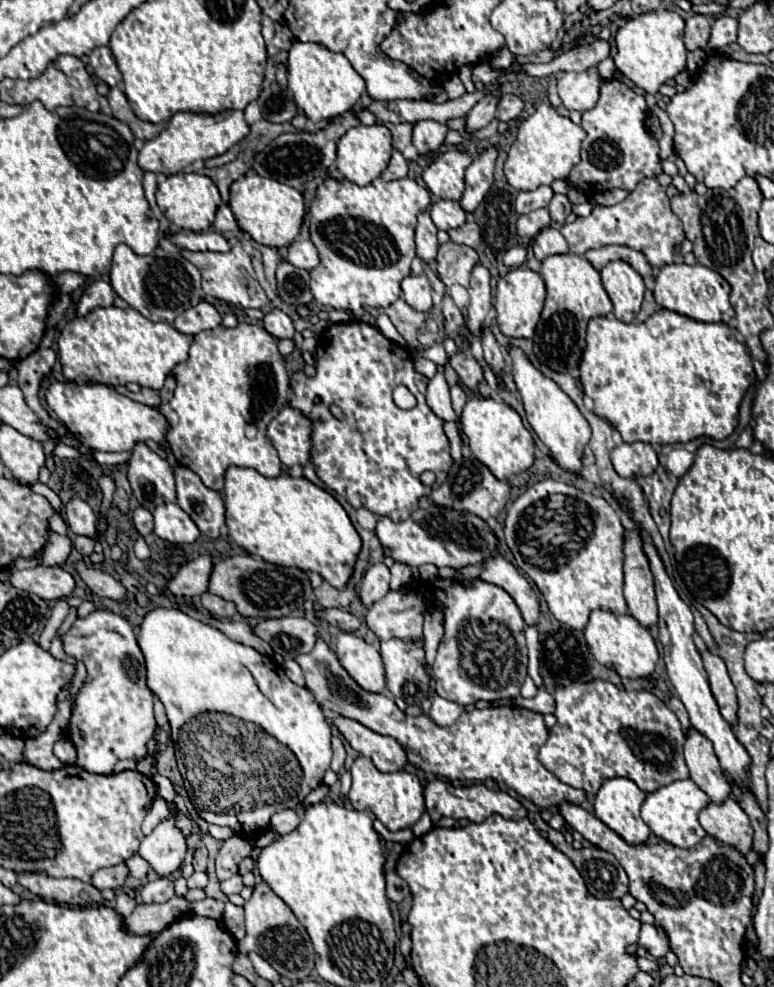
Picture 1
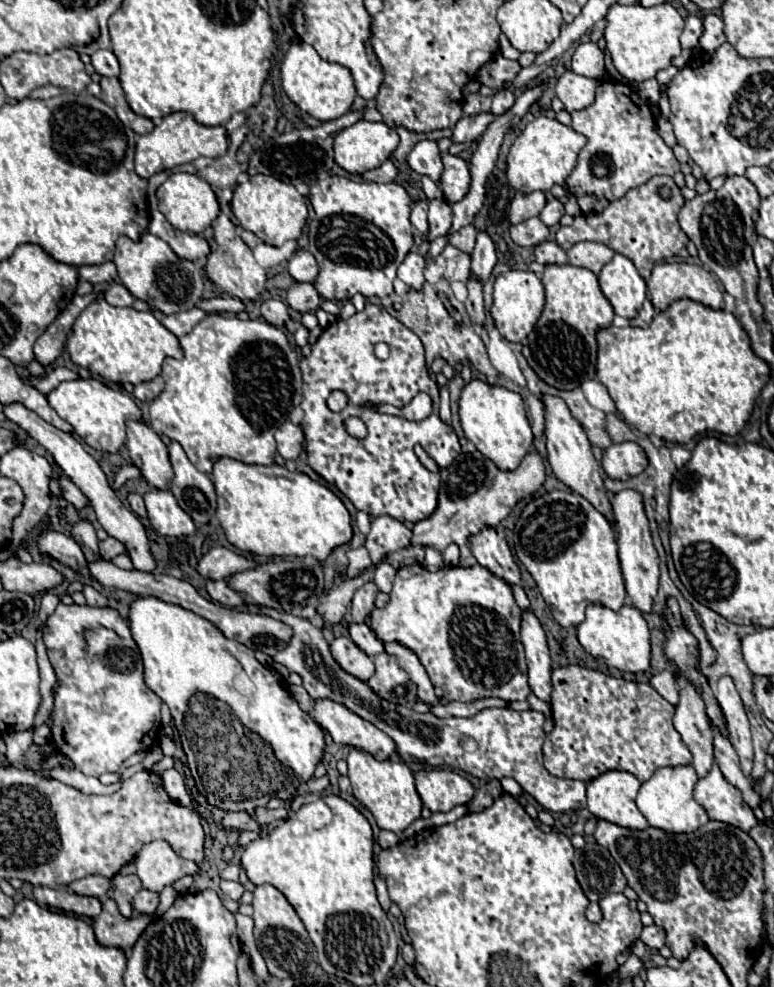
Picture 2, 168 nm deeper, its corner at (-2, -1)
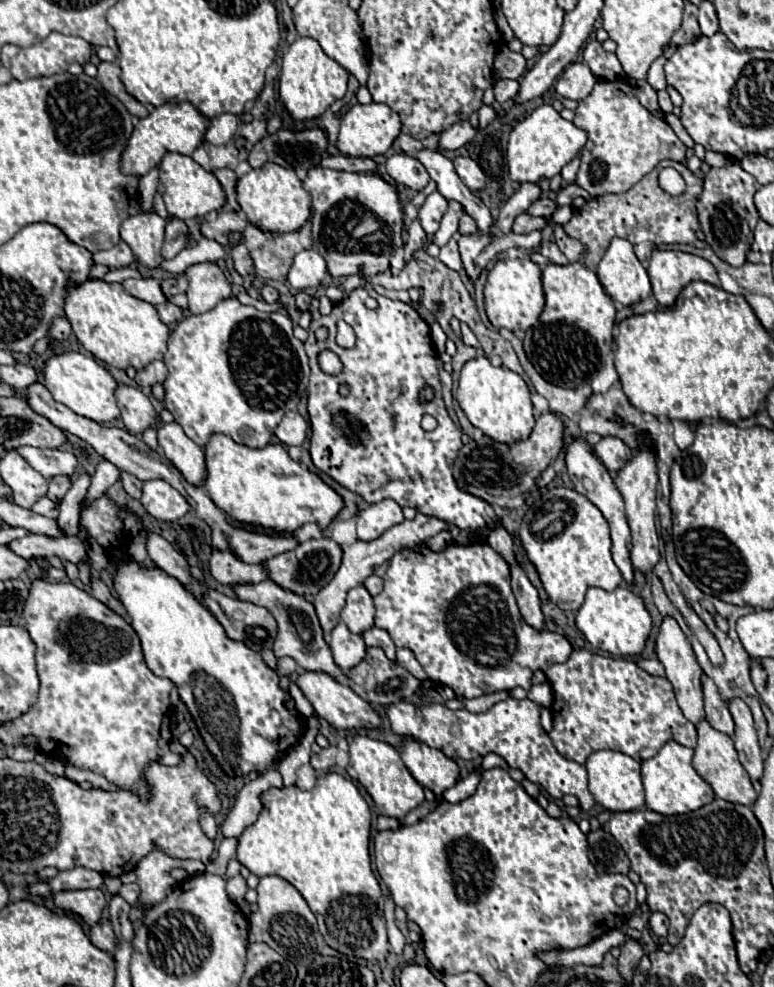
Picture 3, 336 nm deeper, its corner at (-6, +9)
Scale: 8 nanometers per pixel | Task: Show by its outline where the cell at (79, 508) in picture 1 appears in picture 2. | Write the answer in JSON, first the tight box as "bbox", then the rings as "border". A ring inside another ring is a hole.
{"bbox":[61,476,89,510],"border":[[[61,476],[61,492],[63,492],[63,498],[75,506],[75,510],[85,510],[89,506],[89,500],[85,498],[85,494],[67,476]]]}

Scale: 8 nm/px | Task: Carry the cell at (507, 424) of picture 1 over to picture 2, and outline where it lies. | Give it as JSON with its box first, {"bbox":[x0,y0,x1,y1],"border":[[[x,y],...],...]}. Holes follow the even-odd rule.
{"bbox":[459,380,533,470],"border":[[[471,380],[467,386],[463,386],[461,392],[459,418],[465,438],[471,440],[475,448],[499,470],[515,470],[533,444],[525,404],[517,392],[511,392],[507,388],[489,386],[481,380]]]}

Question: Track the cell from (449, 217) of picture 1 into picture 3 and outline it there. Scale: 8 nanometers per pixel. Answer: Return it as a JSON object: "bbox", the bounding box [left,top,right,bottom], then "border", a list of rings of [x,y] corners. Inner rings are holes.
{"bbox":[419,192,447,238],"border":[[[439,192],[429,194],[425,198],[425,202],[421,204],[421,208],[419,208],[419,222],[421,222],[421,226],[423,226],[423,230],[427,232],[429,238],[439,228],[439,222],[443,218],[445,210],[447,210],[447,200]]]}

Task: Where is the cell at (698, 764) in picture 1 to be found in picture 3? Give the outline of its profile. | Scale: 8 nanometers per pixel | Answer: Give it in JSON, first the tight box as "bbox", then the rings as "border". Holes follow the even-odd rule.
{"bbox":[655,616,705,724],"border":[[[665,616],[655,640],[655,654],[659,658],[659,662],[665,666],[665,678],[673,684],[675,690],[675,698],[679,708],[683,710],[685,718],[691,720],[693,724],[697,724],[699,720],[705,718],[703,714],[703,692],[701,692],[701,666],[695,660],[695,652],[687,640],[687,636],[683,634],[683,630],[679,628],[677,620],[671,616]]]}

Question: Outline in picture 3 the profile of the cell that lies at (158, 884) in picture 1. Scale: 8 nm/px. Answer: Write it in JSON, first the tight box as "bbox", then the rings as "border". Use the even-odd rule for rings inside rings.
{"bbox":[119,884,139,906],"border":[[[123,884],[119,890],[119,896],[123,896],[131,906],[135,906],[137,898],[139,898],[139,886],[137,884]]]}

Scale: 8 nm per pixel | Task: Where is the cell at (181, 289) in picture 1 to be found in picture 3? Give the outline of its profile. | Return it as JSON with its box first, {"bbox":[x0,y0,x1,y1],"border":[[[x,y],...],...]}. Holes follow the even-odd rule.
{"bbox":[121,212,167,268],"border":[[[139,212],[121,224],[121,238],[149,268],[155,268],[161,262],[159,250],[163,244],[165,224],[167,222],[157,212]]]}

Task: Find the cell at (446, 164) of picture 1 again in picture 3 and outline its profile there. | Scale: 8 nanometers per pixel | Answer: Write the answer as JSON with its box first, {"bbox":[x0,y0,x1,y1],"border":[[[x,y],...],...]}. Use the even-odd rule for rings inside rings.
{"bbox":[453,156,485,192],"border":[[[457,156],[453,160],[453,166],[455,166],[455,172],[459,174],[459,178],[463,180],[463,184],[471,192],[481,192],[485,188],[485,174],[475,160],[471,160],[469,156]]]}

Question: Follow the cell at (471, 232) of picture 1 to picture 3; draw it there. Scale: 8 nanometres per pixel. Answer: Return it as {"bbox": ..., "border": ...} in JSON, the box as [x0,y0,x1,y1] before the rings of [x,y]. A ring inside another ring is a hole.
{"bbox":[459,214,477,234],"border":[[[463,214],[459,218],[459,234],[475,234],[477,232],[477,224],[469,214]]]}

